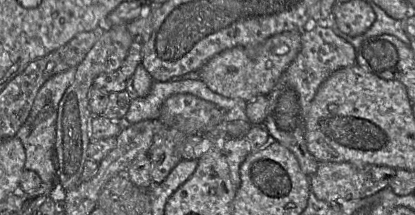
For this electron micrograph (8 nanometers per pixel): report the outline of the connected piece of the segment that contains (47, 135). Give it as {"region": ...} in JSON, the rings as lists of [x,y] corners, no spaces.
{"region":[[[72,67],[48,79],[38,91],[29,117],[16,133],[16,136],[21,140],[25,148],[25,169],[37,172],[41,177],[43,184],[54,184],[57,179],[54,150],[58,106],[65,91],[72,84],[75,74],[76,67]]]}

